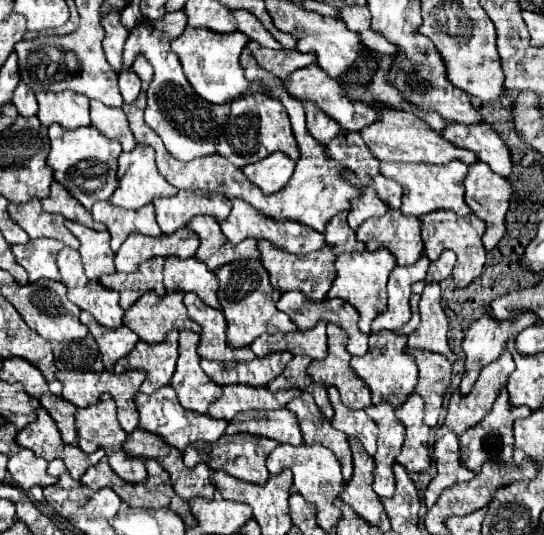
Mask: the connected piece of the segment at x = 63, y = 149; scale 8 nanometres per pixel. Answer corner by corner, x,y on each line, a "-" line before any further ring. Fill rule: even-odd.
52,124
48,128
50,138
50,154
48,154
48,166
54,170
54,180
60,182
86,210
92,208
98,200
108,200
116,186
116,170
118,170
118,156
120,156
120,144
116,140
108,140
94,128
78,128
78,130
62,130
58,124

